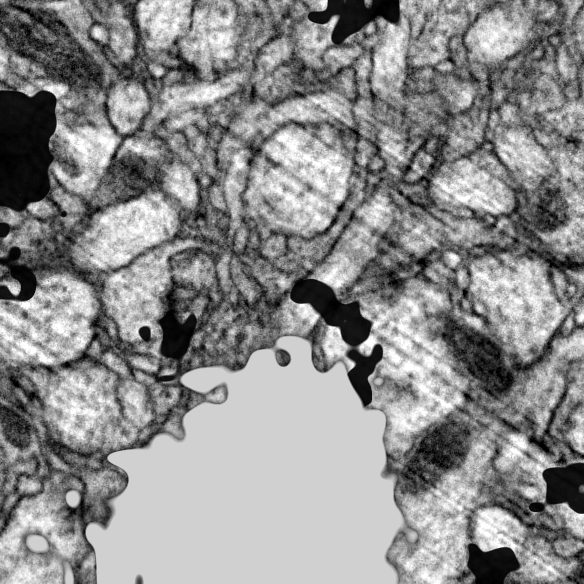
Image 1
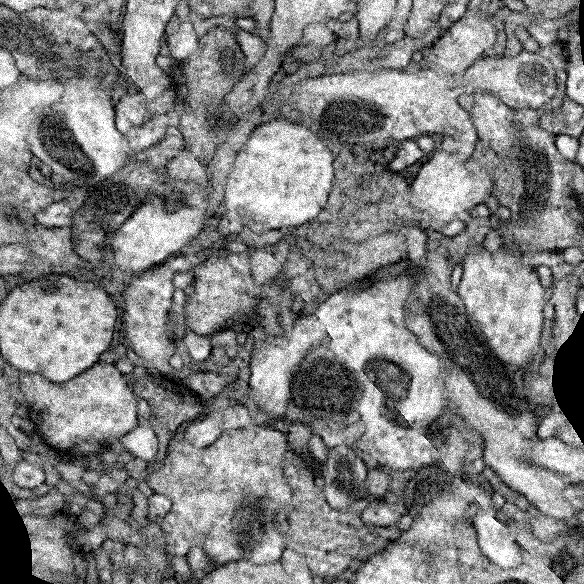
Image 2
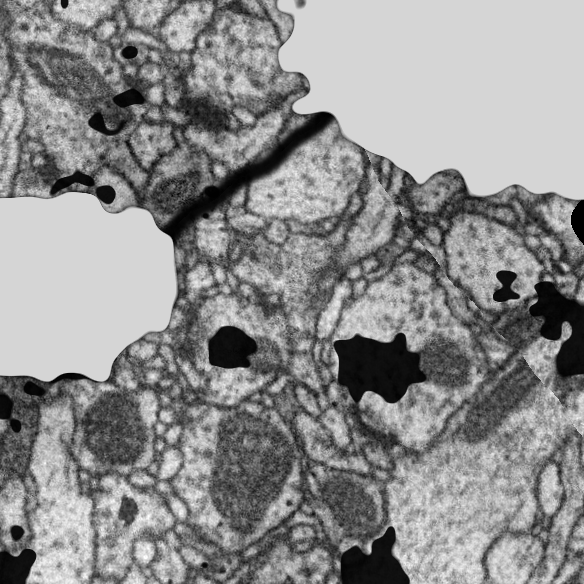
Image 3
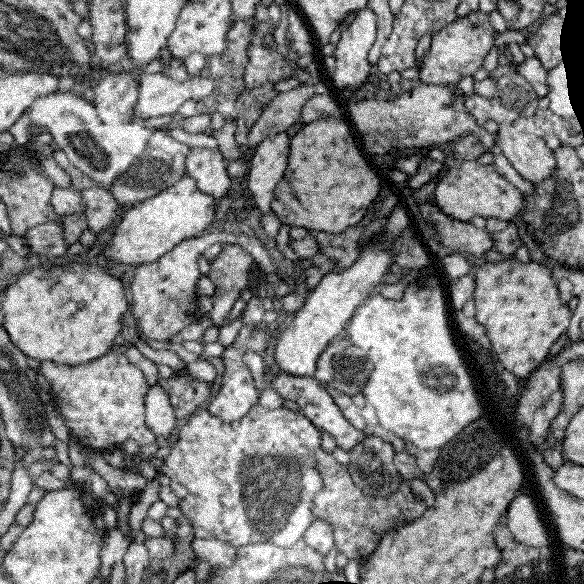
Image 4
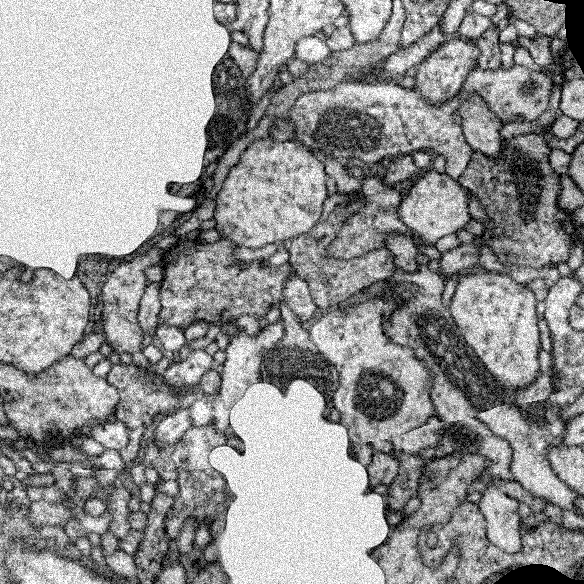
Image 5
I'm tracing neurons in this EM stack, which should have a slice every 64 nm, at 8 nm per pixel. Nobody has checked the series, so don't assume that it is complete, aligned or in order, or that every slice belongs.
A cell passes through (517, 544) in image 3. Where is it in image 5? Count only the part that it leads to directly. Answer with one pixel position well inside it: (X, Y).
(503, 517)

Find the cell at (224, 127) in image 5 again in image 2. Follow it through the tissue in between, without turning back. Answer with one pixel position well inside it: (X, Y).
(204, 80)

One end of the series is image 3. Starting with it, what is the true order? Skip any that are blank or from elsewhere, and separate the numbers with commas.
3, 1, 4, 2, 5

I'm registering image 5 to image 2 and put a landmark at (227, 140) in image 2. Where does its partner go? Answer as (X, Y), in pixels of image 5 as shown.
(221, 155)

